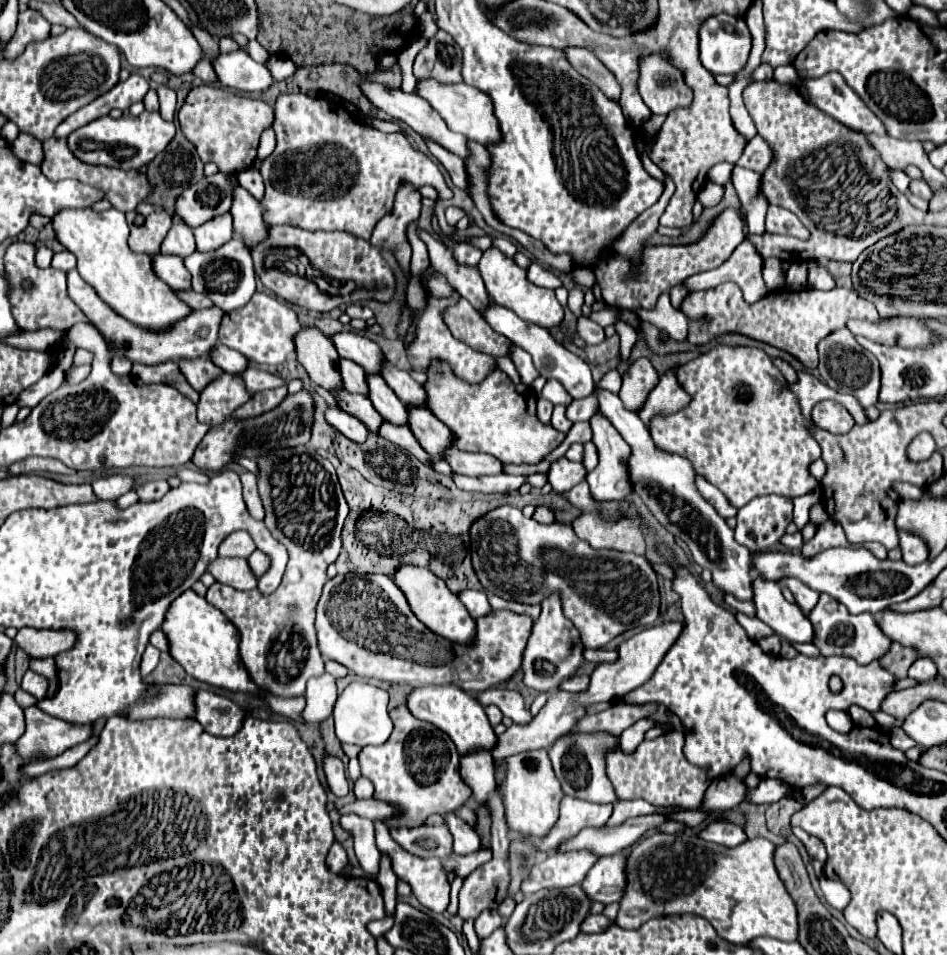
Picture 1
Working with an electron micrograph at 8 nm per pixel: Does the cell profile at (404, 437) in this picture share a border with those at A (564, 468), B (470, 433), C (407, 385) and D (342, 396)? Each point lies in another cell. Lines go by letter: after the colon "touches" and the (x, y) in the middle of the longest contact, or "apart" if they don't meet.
A: apart
B: apart
C: apart
D: touches (379, 425)

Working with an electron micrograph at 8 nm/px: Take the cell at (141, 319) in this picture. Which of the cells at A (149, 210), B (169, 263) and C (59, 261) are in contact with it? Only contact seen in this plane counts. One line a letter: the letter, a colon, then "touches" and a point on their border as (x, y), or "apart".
A: touches (128, 238)
B: touches (159, 277)
C: touches (72, 254)

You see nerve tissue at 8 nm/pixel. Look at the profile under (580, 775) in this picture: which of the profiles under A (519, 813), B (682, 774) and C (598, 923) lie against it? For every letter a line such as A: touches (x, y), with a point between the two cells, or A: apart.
A: touches (555, 773)
B: touches (605, 768)
C: apart

